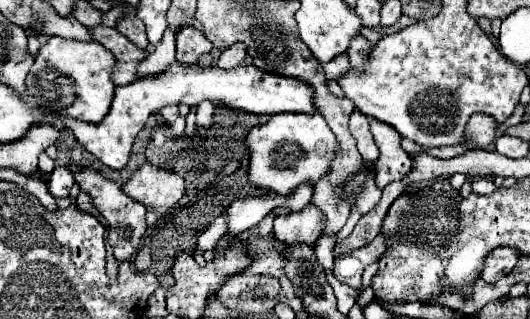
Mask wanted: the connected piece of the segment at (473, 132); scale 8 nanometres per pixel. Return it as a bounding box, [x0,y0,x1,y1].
[464,113,500,149]

